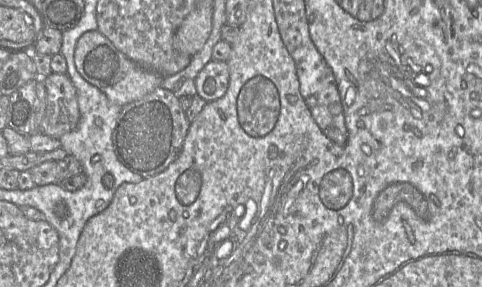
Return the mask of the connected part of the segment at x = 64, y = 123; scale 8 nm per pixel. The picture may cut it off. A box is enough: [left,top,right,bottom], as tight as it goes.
[40,72,80,139]

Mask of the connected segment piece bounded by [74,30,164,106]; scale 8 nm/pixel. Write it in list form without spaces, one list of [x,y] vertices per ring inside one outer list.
[[[98,30],[87,31],[80,36],[76,43],[74,60],[80,75],[119,106],[140,100],[157,87],[161,87],[164,78],[129,59]]]

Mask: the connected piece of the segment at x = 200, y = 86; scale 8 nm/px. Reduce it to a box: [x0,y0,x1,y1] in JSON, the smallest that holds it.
[194,60,229,102]

